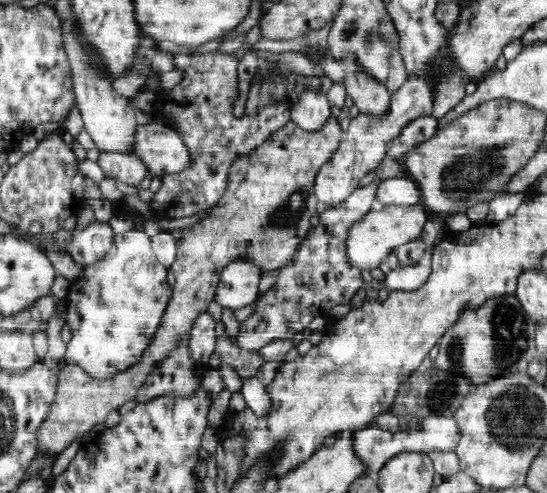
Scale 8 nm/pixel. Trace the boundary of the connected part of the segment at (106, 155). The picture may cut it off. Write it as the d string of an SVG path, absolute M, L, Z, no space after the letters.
M100 152L97 163L108 175L128 186L140 187L148 182L148 167L135 154Z

